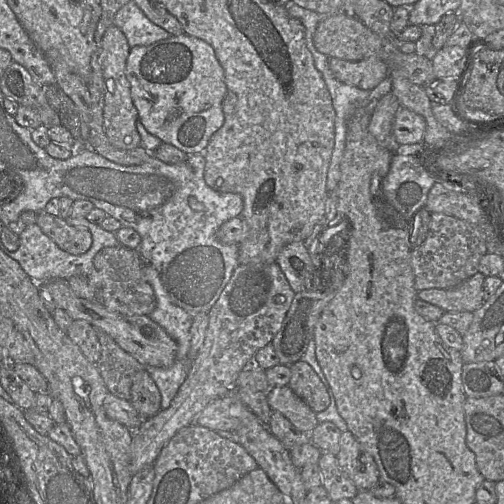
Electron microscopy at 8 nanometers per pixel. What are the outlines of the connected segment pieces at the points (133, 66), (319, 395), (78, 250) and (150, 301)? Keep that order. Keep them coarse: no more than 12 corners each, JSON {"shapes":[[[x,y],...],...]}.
{"shapes":[[[185,32],[130,49],[148,132],[206,149],[227,93],[213,47]],[[303,360],[290,365],[289,387],[315,413],[330,398],[322,381]],[[42,211],[36,224],[61,249],[81,255],[92,245],[88,229]],[[105,247],[93,263],[98,301],[123,315],[149,315],[156,296],[137,250]]]}

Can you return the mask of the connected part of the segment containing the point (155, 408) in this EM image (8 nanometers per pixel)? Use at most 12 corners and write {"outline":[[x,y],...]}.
{"outline":[[148,369],[133,377],[130,402],[145,420],[161,410]]}

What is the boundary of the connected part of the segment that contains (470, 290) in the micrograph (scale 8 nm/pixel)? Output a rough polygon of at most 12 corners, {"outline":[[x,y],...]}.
{"outline":[[477,272],[451,288],[418,291],[445,312],[474,312],[486,276]]}

